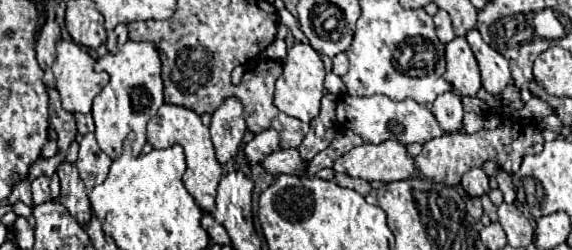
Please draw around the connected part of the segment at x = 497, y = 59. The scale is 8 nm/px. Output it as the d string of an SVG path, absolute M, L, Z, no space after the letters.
M477 29L469 31L465 39L471 45L471 49L475 53L475 59L479 63L483 89L487 93L491 93L493 97L499 97L501 91L509 85L509 79L511 79L511 71L509 71L507 59L501 53L497 53L495 49L491 49L489 45L485 45Z

